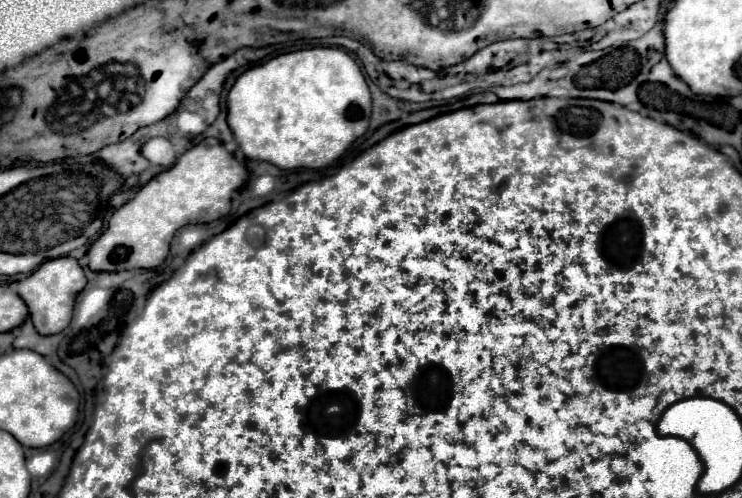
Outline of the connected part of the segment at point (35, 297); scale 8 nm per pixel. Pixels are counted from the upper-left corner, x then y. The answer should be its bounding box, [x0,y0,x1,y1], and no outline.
[15,257,87,335]

